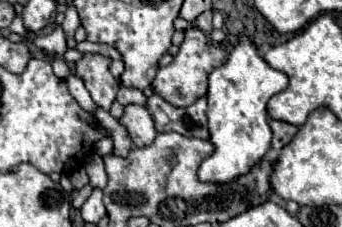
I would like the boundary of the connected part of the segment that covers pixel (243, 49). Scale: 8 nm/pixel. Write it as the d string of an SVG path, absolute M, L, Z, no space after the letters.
M239 37L237 47L229 55L223 67L209 75L209 141L215 151L209 155L197 171L199 181L225 185L241 175L247 175L271 147L271 127L267 125L267 101L287 87L285 73L273 69L263 57L257 55L257 47L245 37Z

